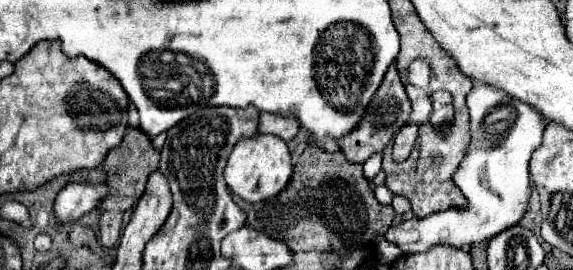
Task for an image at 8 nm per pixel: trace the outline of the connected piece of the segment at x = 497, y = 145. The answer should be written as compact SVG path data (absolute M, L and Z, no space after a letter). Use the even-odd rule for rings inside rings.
M473 85L473 89L467 95L467 107L471 115L471 149L465 161L461 163L461 169L453 177L453 181L465 193L469 205L431 213L425 219L407 219L401 221L397 227L391 227L385 233L385 239L397 245L403 253L427 251L429 247L439 243L463 247L491 239L503 229L517 225L527 209L527 201L529 201L527 167L531 153L541 145L545 119L533 107L519 103L515 99L511 101L511 97L489 85ZM503 109L511 111L513 119L505 115L497 119L495 113ZM489 185L507 185L507 199L497 195L497 191Z

